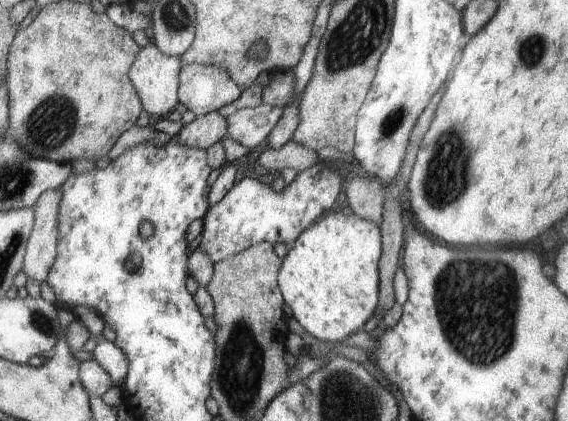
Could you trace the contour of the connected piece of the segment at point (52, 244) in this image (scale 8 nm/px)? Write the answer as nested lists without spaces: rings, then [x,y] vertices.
[[[48,189],[35,203],[35,219],[30,233],[22,270],[27,278],[45,281],[56,258],[58,244],[58,209],[62,191]]]

